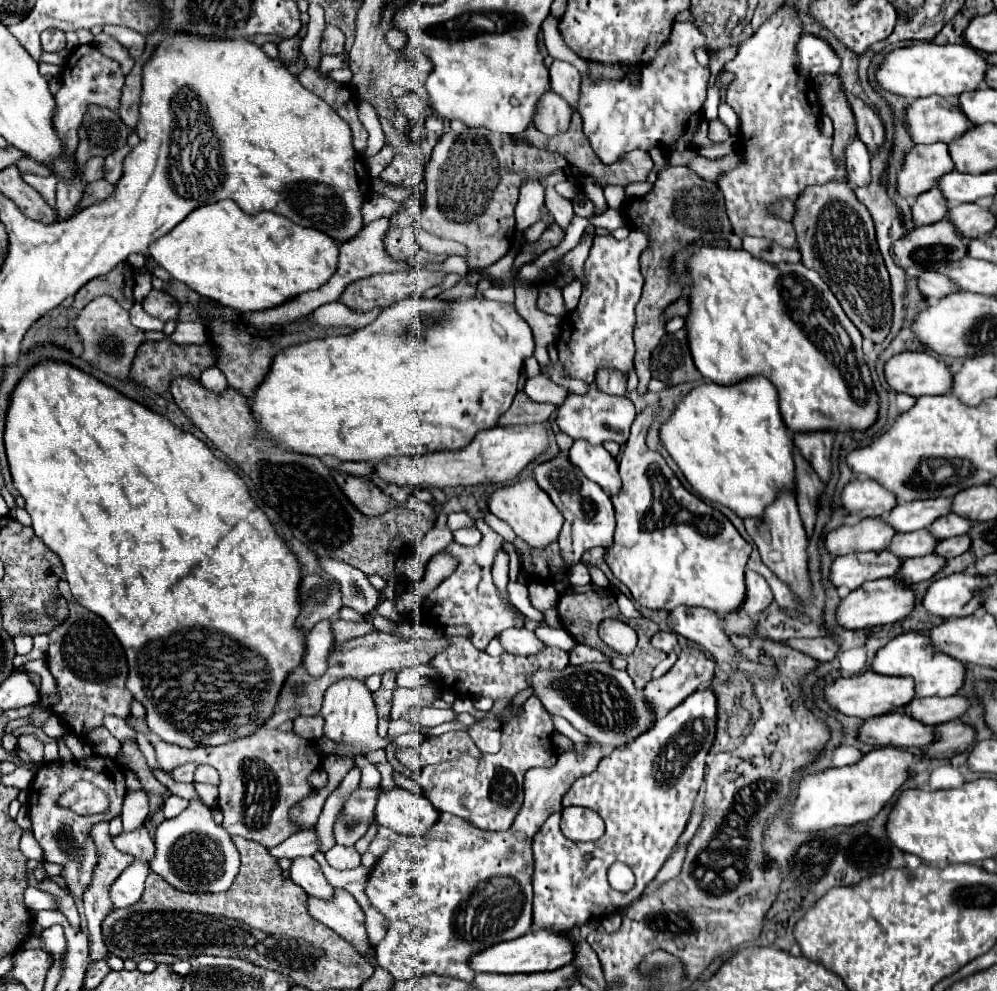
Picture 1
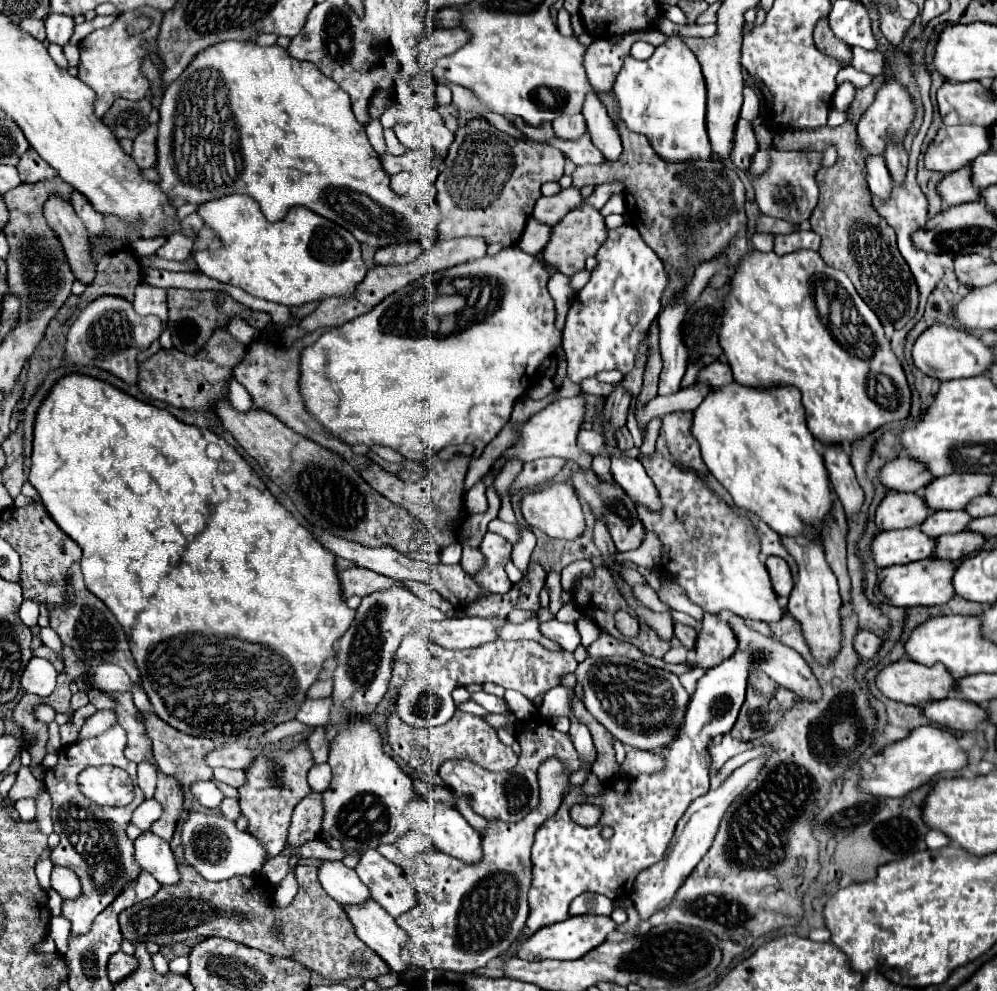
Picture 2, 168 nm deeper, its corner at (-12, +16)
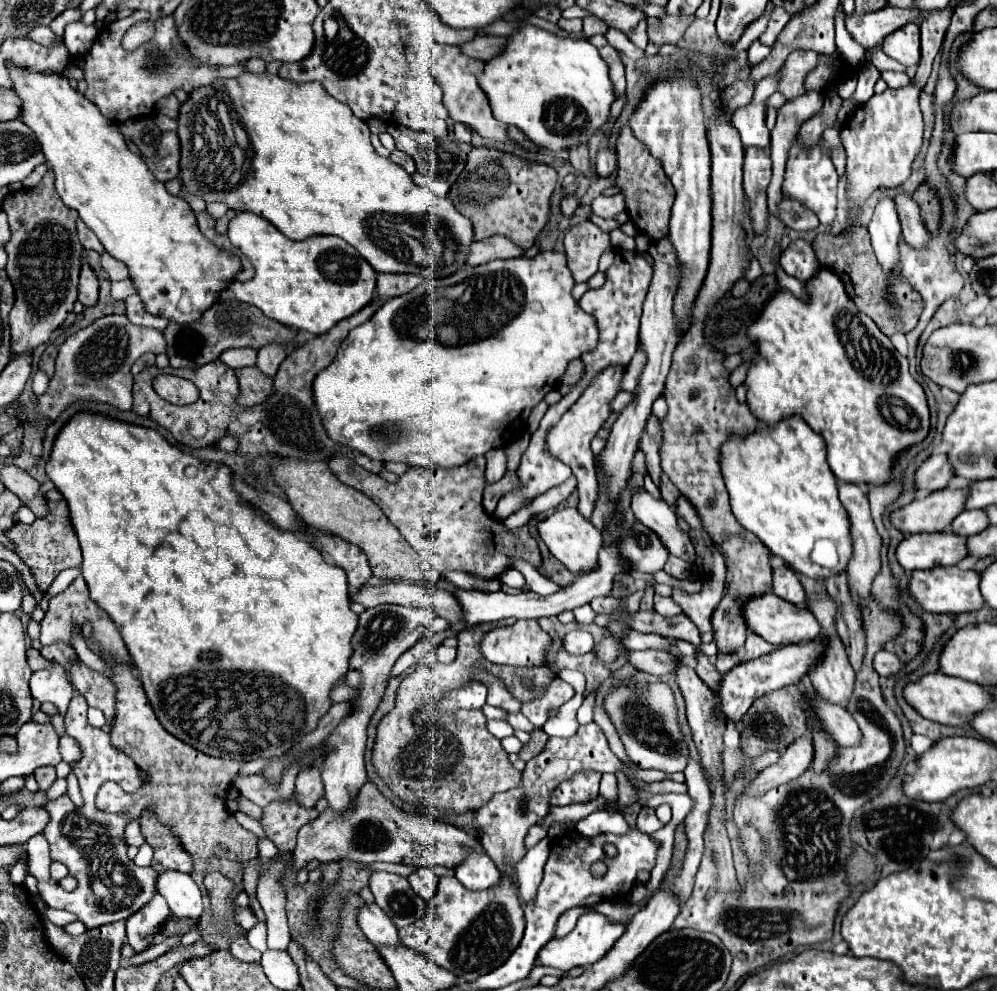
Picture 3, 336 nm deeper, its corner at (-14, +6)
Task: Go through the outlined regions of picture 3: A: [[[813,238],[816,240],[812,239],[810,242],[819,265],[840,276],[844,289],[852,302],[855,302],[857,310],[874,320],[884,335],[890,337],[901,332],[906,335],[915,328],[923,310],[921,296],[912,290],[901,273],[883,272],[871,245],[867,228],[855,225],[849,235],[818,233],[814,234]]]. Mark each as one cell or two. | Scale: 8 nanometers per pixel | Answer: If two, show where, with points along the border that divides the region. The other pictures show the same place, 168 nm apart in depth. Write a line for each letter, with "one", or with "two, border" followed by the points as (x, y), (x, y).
A: one

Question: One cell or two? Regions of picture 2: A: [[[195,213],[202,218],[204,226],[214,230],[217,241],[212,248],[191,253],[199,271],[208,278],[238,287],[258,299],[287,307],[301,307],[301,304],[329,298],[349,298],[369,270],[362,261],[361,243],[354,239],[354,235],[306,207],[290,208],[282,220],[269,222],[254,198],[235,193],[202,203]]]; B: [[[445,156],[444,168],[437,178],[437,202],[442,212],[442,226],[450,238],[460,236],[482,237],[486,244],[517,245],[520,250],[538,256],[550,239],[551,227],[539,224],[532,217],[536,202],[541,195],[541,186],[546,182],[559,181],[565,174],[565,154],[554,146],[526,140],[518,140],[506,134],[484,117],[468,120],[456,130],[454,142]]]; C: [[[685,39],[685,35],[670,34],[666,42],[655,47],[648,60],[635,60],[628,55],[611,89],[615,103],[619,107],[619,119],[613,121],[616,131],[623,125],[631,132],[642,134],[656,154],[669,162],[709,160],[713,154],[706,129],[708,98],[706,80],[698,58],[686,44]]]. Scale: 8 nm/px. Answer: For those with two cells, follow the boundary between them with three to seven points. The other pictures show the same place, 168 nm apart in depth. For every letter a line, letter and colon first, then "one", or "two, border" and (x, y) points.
A: one
B: two, border (530, 216), (526, 221), (517, 244)
C: one

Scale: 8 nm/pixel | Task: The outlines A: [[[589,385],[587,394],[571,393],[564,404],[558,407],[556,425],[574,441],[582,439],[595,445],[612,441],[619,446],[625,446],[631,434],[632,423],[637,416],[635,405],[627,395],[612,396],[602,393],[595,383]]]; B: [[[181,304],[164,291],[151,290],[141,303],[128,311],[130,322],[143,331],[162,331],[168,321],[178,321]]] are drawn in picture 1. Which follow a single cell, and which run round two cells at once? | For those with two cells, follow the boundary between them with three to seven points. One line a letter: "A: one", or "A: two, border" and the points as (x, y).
A: one
B: two, border (141, 302), (147, 313), (165, 322)

